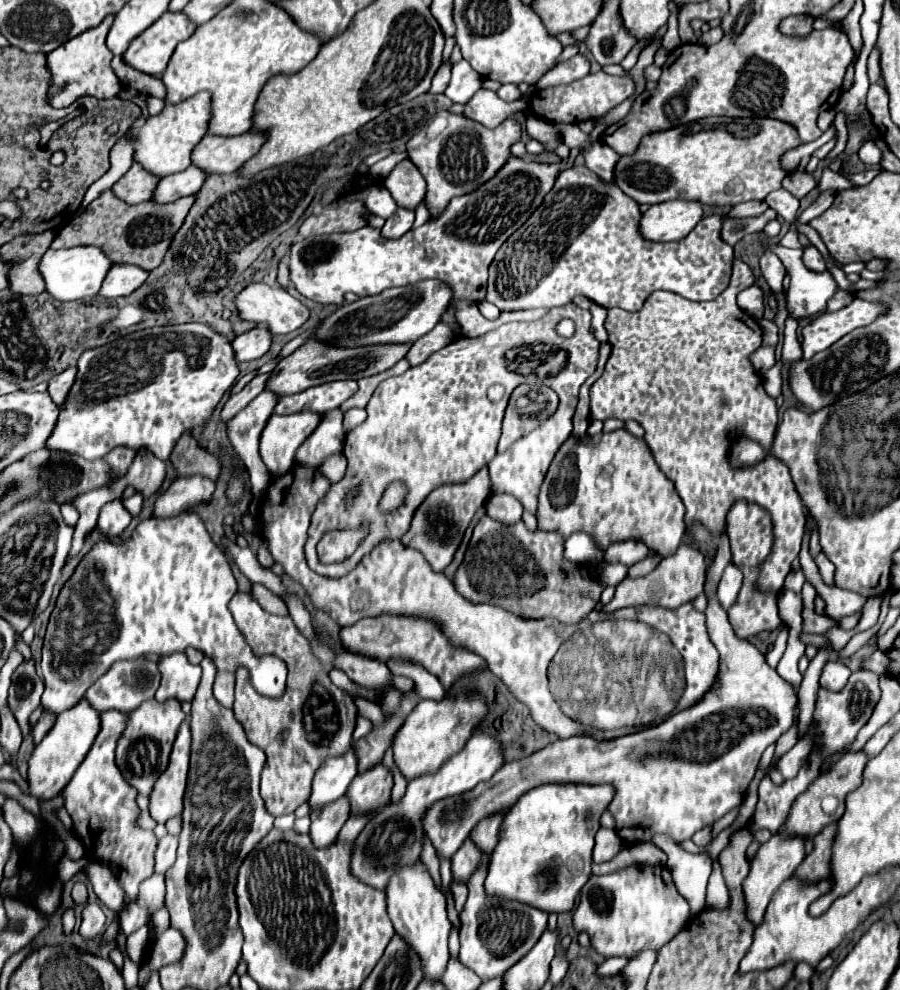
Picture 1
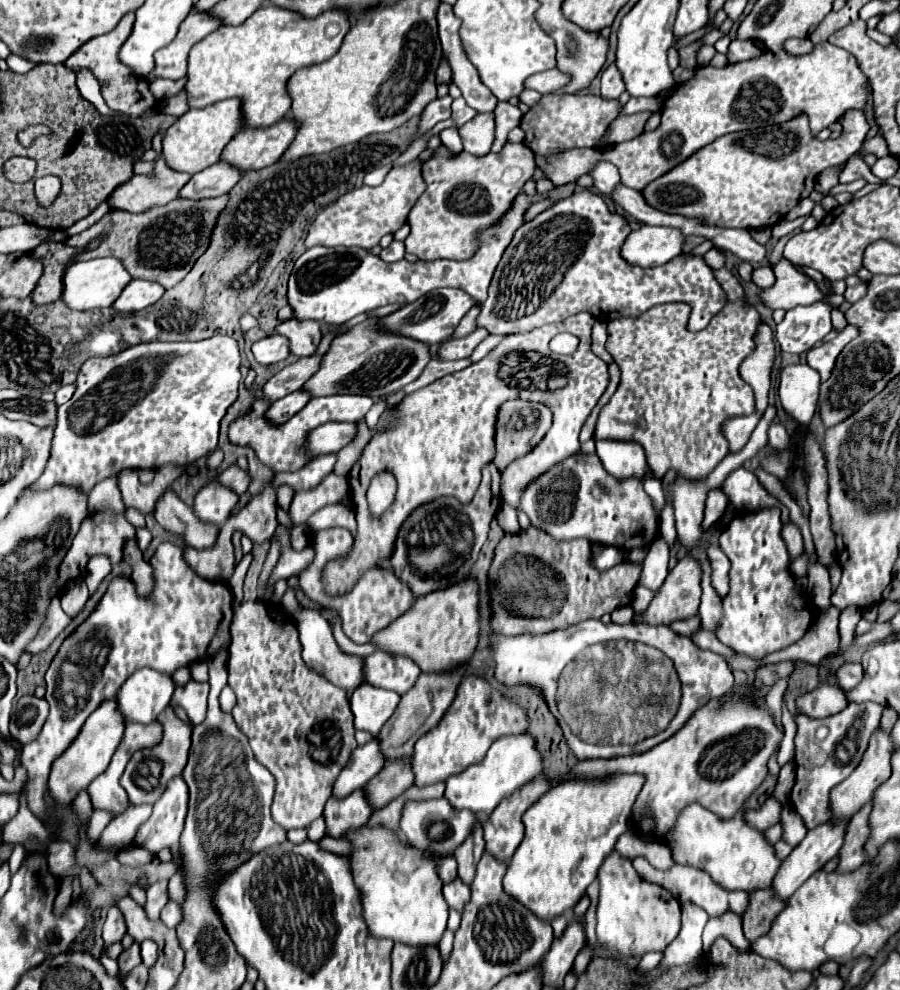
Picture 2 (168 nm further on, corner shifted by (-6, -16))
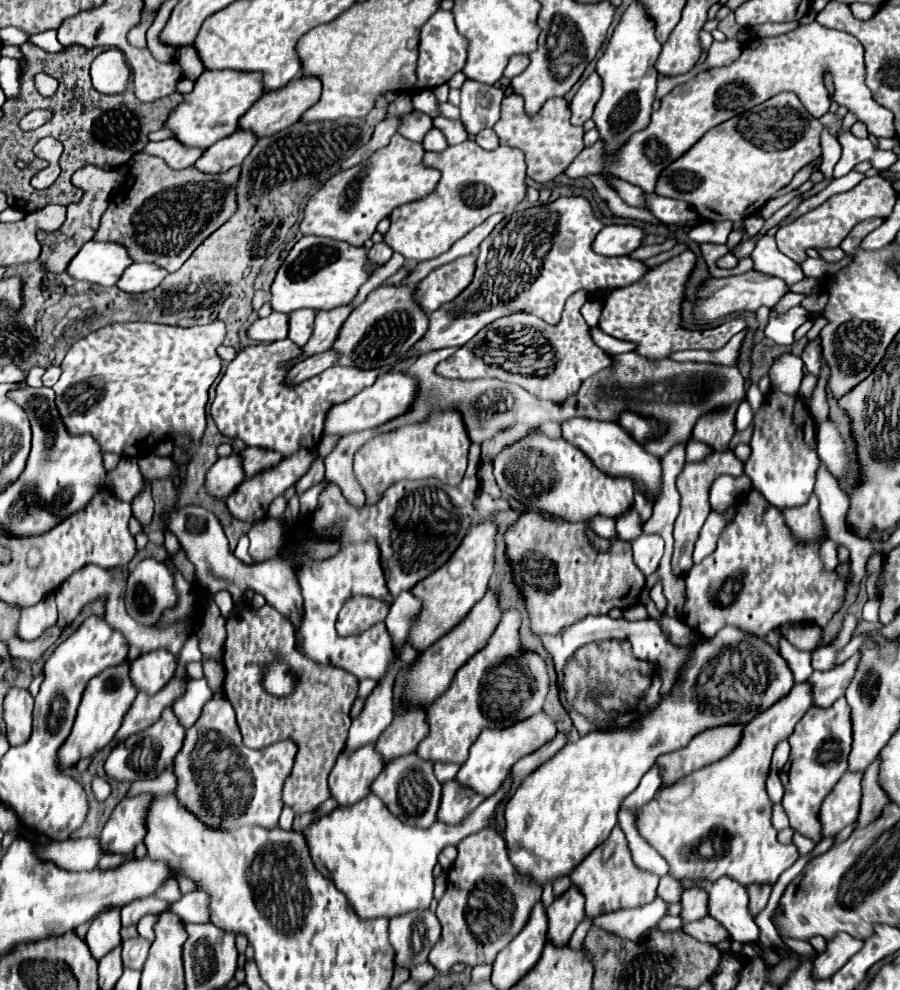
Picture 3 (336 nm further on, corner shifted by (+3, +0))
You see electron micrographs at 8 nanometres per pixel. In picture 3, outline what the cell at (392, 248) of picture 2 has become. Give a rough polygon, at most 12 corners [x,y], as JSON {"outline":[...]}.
{"outline":[[384,242],[368,250],[366,272],[384,266],[392,250]]}

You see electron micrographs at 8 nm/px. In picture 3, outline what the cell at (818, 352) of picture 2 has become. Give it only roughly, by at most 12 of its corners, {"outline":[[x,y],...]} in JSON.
{"outline":[[820,340],[808,342],[802,360],[806,370],[818,376]]}

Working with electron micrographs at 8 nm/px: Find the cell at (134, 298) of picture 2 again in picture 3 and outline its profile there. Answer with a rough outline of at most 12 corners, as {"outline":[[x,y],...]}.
{"outline":[[134,262],[116,286],[128,294],[154,290],[168,272]]}

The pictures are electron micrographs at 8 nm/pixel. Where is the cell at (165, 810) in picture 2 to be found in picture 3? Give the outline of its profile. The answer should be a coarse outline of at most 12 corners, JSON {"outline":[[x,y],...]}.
{"outline":[[152,794],[124,798],[100,834],[106,854],[132,854],[144,840]]}

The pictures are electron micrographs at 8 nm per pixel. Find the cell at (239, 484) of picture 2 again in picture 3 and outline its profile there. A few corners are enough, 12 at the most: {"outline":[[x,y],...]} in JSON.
{"outline":[[244,448],[246,478],[276,466],[284,456],[266,448]]}

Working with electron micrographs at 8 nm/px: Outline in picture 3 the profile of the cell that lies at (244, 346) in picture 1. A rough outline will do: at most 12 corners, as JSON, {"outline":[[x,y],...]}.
{"outline":[[272,312],[248,328],[256,342],[288,336],[288,314]]}

